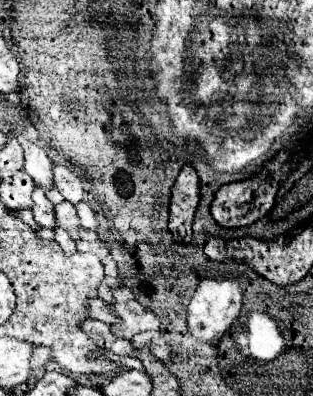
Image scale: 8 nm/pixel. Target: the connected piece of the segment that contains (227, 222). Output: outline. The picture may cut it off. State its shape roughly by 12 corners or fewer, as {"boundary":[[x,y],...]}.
{"boundary":[[280,152],[254,180],[222,186],[214,222],[242,228],[266,216],[288,178]]}

